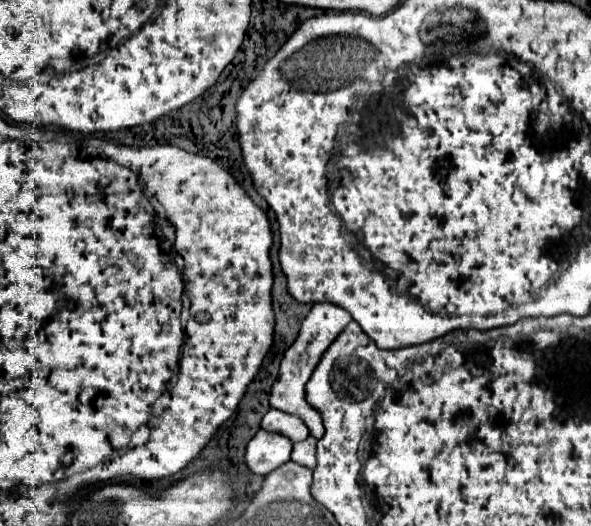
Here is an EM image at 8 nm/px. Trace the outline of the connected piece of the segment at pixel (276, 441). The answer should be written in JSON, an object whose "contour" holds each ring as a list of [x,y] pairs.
{"contour":[[[259,430],[247,444],[245,452],[247,468],[257,476],[265,476],[279,468],[281,464],[289,462],[291,448],[293,444],[291,440],[285,440],[285,436]]]}

